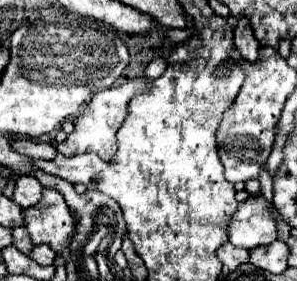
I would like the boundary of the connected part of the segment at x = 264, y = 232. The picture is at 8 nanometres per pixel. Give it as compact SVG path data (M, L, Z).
M261 195L239 203L229 221L227 233L229 241L243 249L273 243L277 239L277 223L271 217L271 205Z

